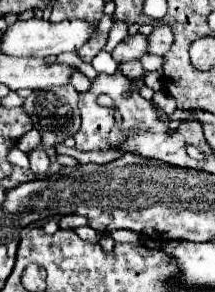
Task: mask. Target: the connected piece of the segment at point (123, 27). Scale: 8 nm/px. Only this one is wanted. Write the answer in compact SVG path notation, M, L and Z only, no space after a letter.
M114 21L104 49L111 53L126 36L128 36L128 25L122 21Z

